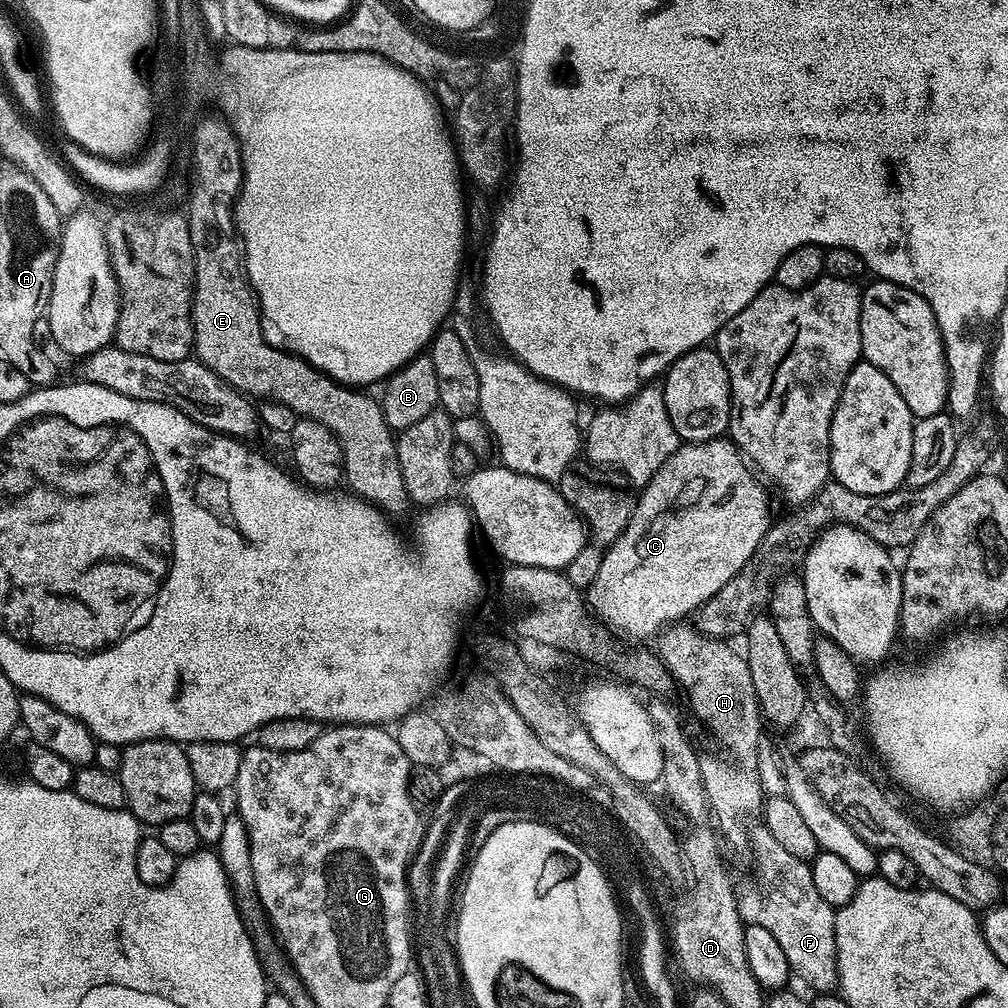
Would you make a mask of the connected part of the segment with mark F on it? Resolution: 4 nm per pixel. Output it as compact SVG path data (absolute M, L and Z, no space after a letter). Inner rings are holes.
M762 826L754 832L754 844L755 840L760 880L764 883L764 904L760 900L750 901L748 909L747 906L743 909L743 919L748 924L766 926L766 930L774 934L778 946L782 946L782 954L786 954L789 969L795 975L797 972L813 988L813 993L835 993L840 983L834 934L836 909L830 907L822 894L818 894L809 861L794 858L794 854L778 846L778 842L774 842L774 834Z

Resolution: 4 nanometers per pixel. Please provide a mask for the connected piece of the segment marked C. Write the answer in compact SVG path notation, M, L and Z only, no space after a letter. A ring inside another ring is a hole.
M731 439L704 440L700 444L681 443L678 451L660 467L658 474L654 476L652 481L643 487L641 492L644 493L639 493L636 509L626 526L626 530L603 553L598 574L595 575L594 582L591 582L586 589L586 604L591 615L593 617L596 615L606 627L613 628L614 631L621 632L622 635L629 636L632 640L650 639L649 641L661 630L683 621L680 620L683 616L689 615L688 617L691 617L708 599L714 594L718 594L718 590L722 590L722 586L726 586L726 582L730 582L730 578L734 578L744 569L746 562L750 562L758 542L762 542L762 538L767 534L770 527L767 491L769 492L769 489L757 479L753 469L746 463L745 457Z

